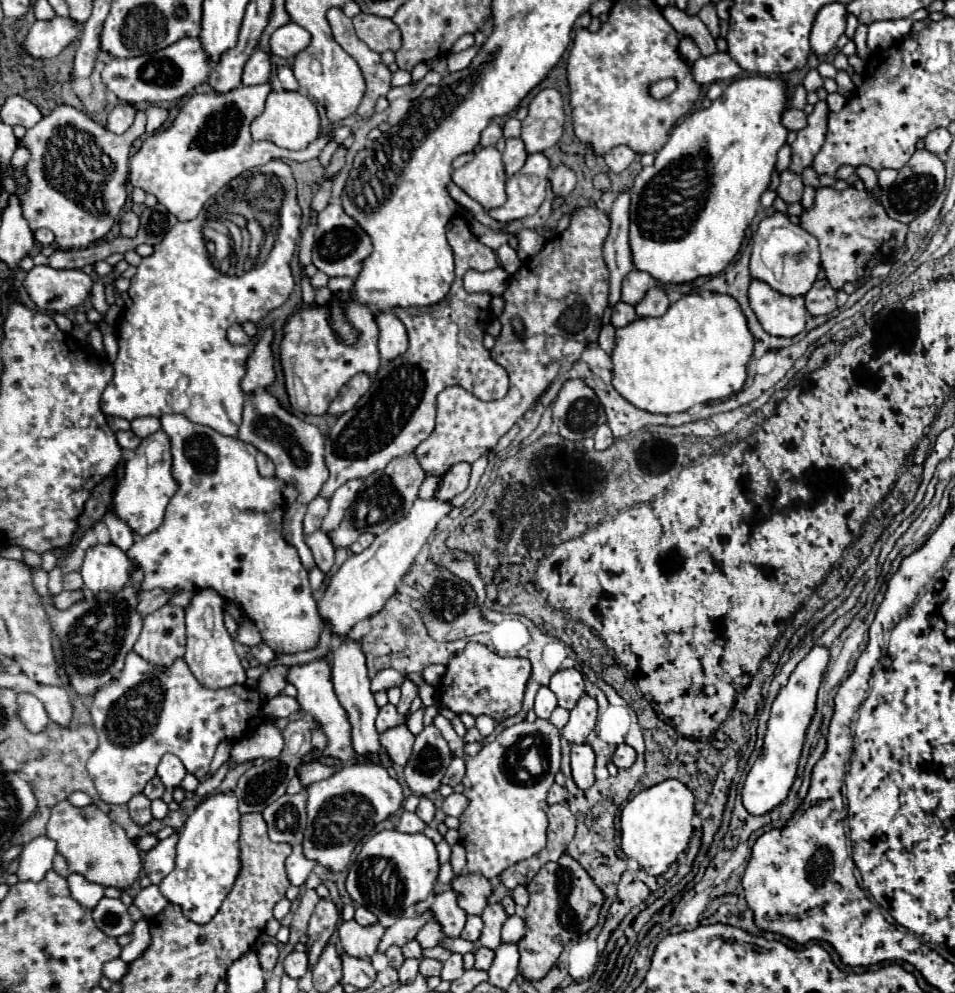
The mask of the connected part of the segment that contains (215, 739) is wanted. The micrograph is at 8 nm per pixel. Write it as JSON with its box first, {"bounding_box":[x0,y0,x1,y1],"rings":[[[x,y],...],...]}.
{"bounding_box":[87,651,265,805],"rings":[[[129,651],[121,675],[113,679],[113,683],[99,687],[93,695],[91,717],[99,735],[99,747],[87,761],[87,773],[91,775],[99,797],[109,805],[127,803],[133,795],[141,793],[147,781],[155,777],[157,763],[165,753],[177,755],[185,765],[187,773],[195,775],[197,779],[203,779],[221,741],[227,739],[235,743],[265,721],[263,705],[265,699],[257,693],[257,689],[249,689],[245,685],[233,685],[217,691],[201,687],[183,659],[175,659],[169,667],[157,667],[141,659],[135,651]]]}

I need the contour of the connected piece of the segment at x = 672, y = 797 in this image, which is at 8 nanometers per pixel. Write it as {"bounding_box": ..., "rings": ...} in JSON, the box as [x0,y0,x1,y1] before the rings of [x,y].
{"bounding_box":[621,779,693,875],"rings":[[[667,779],[655,787],[637,793],[621,811],[621,849],[635,859],[647,875],[663,875],[677,855],[683,853],[693,835],[693,793],[675,779]]]}

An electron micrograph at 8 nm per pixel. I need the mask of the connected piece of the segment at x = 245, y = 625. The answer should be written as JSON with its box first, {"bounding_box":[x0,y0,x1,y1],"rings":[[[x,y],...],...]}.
{"bounding_box":[235,621,261,647],"rings":[[[243,621],[243,623],[239,623],[239,629],[237,629],[235,639],[237,639],[241,645],[255,647],[257,643],[261,643],[261,633],[257,631],[257,627],[255,627],[251,621]]]}

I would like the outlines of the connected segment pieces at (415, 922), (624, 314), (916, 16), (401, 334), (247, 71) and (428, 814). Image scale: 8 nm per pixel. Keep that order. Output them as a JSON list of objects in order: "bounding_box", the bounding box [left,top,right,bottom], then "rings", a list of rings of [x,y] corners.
[{"bounding_box":[377,911,431,953],"rings":[[[425,911],[421,917],[415,917],[415,919],[409,919],[409,917],[399,917],[383,935],[383,939],[379,941],[379,947],[377,951],[379,953],[385,953],[391,945],[397,945],[397,947],[403,947],[405,943],[413,941],[417,931],[431,919],[431,911]]]},{"bounding_box":[611,301,637,329],"rings":[[[619,301],[619,303],[613,307],[611,325],[613,325],[615,329],[633,323],[633,319],[637,319],[637,315],[635,315],[635,307],[633,307],[633,305],[627,305],[627,303],[621,303],[621,301]]]},{"bounding_box":[867,9,927,51],"rings":[[[925,9],[915,11],[913,15],[909,15],[909,19],[897,19],[897,21],[877,21],[871,23],[867,29],[867,47],[871,51],[877,49],[887,49],[895,43],[899,43],[917,21],[923,21],[927,17]]]},{"bounding_box":[375,311,407,361],"rings":[[[381,311],[375,315],[375,323],[379,327],[379,353],[381,359],[393,361],[395,357],[403,355],[407,351],[407,331],[405,325],[391,313],[391,311]]]},{"bounding_box":[241,49,271,85],"rings":[[[257,49],[245,63],[241,83],[243,85],[261,85],[261,83],[267,83],[269,77],[271,77],[271,61],[263,51]]]},{"bounding_box":[415,797,435,823],"rings":[[[421,797],[421,803],[419,803],[419,807],[417,807],[415,813],[417,813],[425,823],[431,823],[431,819],[433,819],[433,815],[435,815],[435,805],[433,805],[433,801],[427,799],[427,797]]]}]

